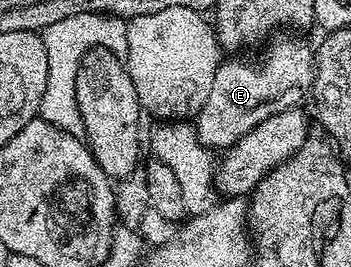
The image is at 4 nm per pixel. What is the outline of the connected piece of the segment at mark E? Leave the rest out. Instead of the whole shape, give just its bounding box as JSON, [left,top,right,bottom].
[193,39,315,153]

